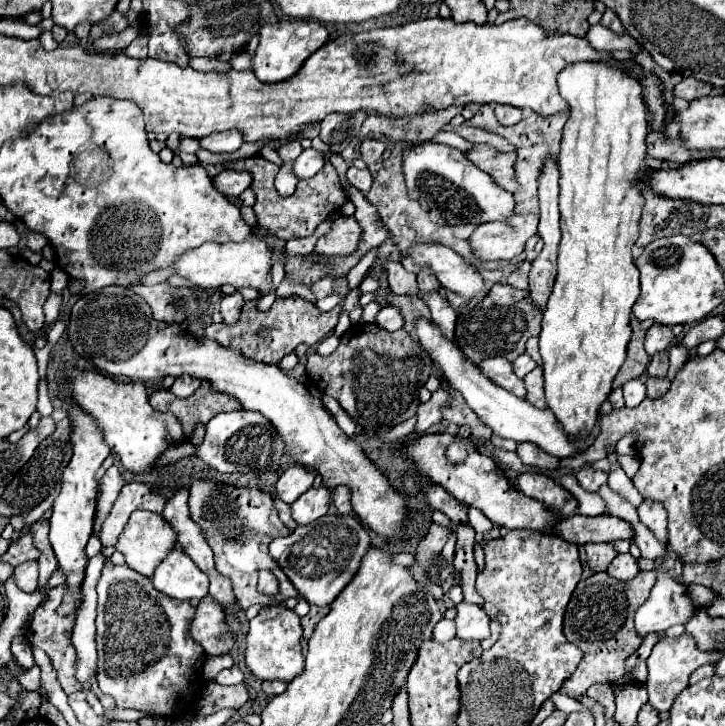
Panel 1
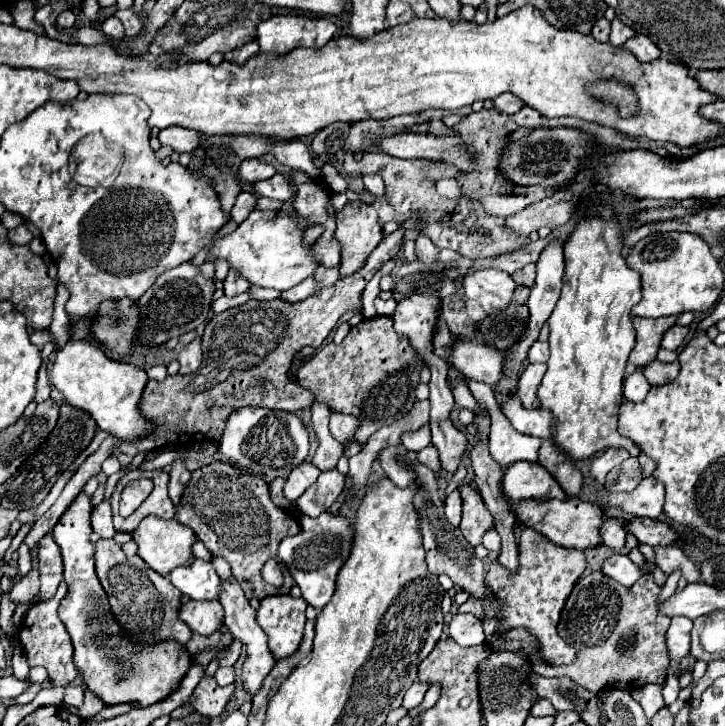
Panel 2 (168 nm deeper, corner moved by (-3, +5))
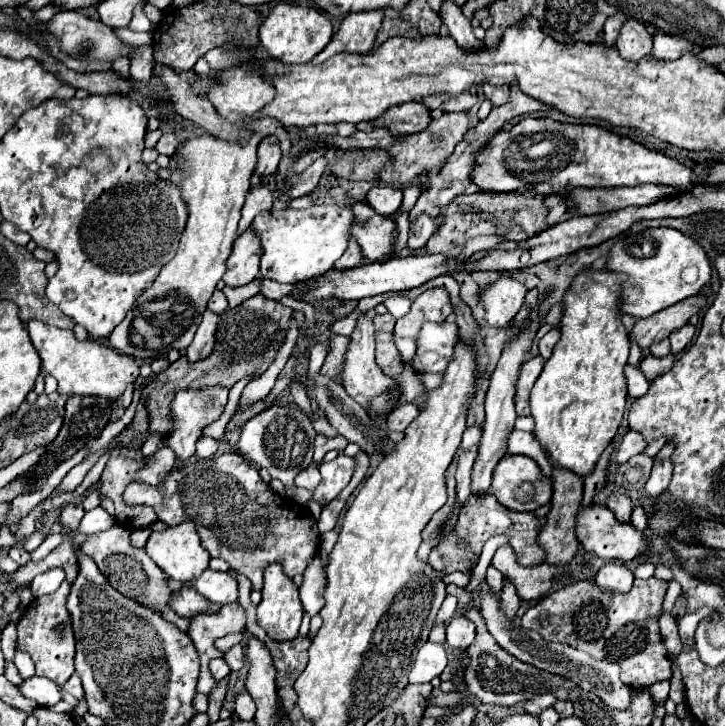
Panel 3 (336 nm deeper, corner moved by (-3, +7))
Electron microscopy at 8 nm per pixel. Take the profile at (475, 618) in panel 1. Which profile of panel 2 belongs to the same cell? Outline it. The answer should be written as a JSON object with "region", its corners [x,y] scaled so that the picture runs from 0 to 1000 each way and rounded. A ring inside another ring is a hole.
{"region":[[[626,846],[618,871],[634,890],[657,890],[668,884],[665,854],[654,846]]]}

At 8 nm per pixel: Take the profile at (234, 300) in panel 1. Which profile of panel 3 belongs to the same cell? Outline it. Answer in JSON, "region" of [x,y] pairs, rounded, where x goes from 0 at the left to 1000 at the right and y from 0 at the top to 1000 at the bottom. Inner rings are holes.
{"region":[[[342,314],[326,328],[320,350],[312,358],[314,369],[309,377],[309,388],[314,394],[337,394],[348,388],[359,372],[359,353],[361,353],[359,328],[348,314]]]}

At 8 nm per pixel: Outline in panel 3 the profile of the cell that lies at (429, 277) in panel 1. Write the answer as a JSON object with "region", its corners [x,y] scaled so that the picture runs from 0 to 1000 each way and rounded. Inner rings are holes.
{"region":[[[579,295],[571,306],[566,306],[566,328],[563,328],[563,342],[579,344],[588,339],[593,325],[601,320],[601,309],[593,298]]]}

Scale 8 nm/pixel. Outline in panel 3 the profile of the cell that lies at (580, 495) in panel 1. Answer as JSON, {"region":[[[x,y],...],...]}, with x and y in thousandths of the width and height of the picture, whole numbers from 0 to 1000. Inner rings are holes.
{"region":[[[902,631],[902,642],[899,642],[899,650],[897,650],[897,658],[888,669],[888,680],[897,683],[897,686],[908,686],[924,667],[924,658],[927,658],[927,634],[919,631],[919,634],[908,634]]]}

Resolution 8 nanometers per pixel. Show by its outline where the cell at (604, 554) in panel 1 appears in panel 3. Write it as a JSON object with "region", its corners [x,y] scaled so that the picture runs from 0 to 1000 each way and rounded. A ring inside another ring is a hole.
{"region":[[[844,678],[836,697],[847,705],[847,711],[855,719],[869,719],[869,708],[872,708],[872,689],[869,683],[863,683],[863,678]]]}

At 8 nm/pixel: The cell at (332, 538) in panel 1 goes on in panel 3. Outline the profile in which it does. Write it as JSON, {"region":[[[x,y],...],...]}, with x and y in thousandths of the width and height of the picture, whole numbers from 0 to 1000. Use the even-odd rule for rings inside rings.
{"region":[[[436,766],[428,782],[419,788],[419,802],[414,807],[414,826],[419,835],[419,843],[433,848],[447,835],[447,810],[450,810],[450,791],[444,785],[441,769]]]}

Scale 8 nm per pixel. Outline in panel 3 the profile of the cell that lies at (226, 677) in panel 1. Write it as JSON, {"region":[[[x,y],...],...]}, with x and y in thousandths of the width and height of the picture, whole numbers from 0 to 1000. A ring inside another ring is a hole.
{"region":[[[301,906],[301,909],[290,909],[290,926],[292,926],[292,931],[298,934],[298,937],[306,937],[306,934],[312,934],[314,928],[317,928],[317,920],[314,920],[314,915],[309,912],[309,906]]]}

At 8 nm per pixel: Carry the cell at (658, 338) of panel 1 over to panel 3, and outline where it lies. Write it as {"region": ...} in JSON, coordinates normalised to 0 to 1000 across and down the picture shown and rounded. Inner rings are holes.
{"region":[[[946,446],[943,452],[927,457],[927,460],[924,460],[927,485],[930,485],[930,488],[938,488],[941,482],[946,482],[946,477],[949,477],[949,474],[954,471],[954,466],[957,466],[957,457],[960,457],[960,452],[957,452],[954,446]]]}

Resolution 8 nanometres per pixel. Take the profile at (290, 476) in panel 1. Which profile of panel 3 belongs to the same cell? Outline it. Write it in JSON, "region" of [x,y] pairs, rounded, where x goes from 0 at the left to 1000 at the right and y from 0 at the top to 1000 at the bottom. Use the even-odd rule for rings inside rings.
{"region":[[[425,642],[422,647],[417,647],[417,650],[408,656],[406,667],[408,667],[411,672],[422,672],[422,675],[433,678],[433,672],[441,667],[441,650],[439,650],[439,645],[436,645],[436,642]]]}

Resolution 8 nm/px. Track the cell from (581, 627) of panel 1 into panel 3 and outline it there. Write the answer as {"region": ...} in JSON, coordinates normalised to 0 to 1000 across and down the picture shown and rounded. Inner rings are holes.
{"region":[[[897,796],[874,799],[874,810],[863,818],[841,818],[825,813],[822,804],[797,802],[778,807],[739,835],[728,837],[720,848],[720,865],[742,871],[756,884],[781,884],[811,898],[822,909],[852,912],[858,920],[858,939],[869,948],[894,948],[902,939],[924,937],[924,906],[908,868],[908,851],[913,846],[913,826],[919,821],[921,802]]]}

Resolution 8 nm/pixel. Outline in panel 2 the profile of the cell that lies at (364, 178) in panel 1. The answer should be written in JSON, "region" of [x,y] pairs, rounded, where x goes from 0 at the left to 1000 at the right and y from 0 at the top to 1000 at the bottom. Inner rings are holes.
{"region":[[[502,240],[502,242],[499,242],[499,251],[502,251],[505,262],[508,262],[513,270],[521,270],[521,273],[530,270],[530,253],[527,253],[527,245],[524,245],[521,240]]]}

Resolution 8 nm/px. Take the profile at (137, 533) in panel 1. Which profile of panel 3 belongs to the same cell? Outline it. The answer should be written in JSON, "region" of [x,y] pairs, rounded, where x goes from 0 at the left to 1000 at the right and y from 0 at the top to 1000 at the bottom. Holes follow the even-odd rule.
{"region":[[[251,719],[226,733],[210,733],[199,758],[237,799],[254,804],[270,799],[290,774],[290,763],[279,755],[268,719]]]}

